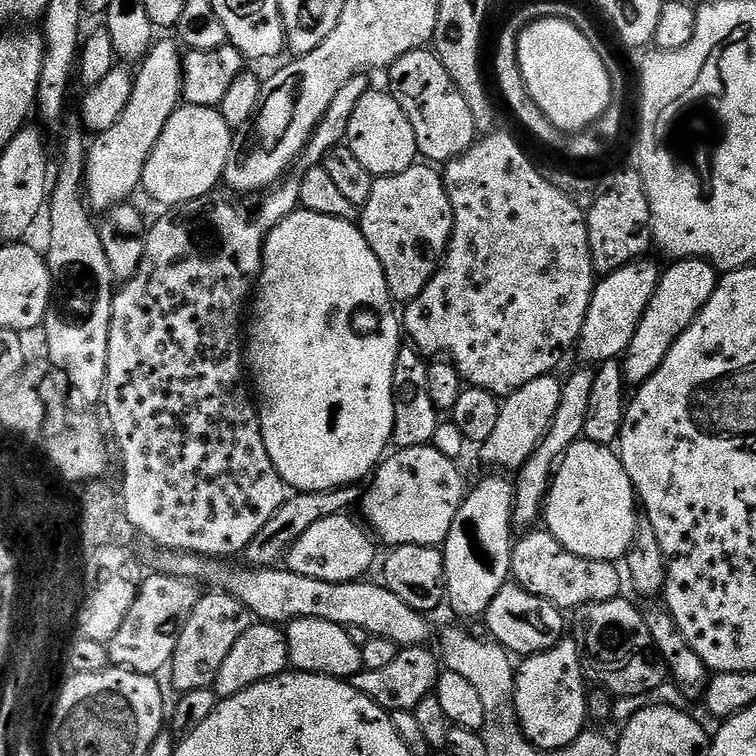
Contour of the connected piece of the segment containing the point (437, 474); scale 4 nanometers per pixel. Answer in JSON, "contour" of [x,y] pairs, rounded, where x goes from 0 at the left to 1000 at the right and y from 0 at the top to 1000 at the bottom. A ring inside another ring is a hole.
{"contour":[[[570,590],[520,597],[496,620],[489,635],[492,642],[480,652],[485,697],[497,709],[503,708],[513,722],[552,720],[575,725],[586,721],[616,655],[608,616],[604,610],[590,606],[590,601],[579,601],[579,595]]]}

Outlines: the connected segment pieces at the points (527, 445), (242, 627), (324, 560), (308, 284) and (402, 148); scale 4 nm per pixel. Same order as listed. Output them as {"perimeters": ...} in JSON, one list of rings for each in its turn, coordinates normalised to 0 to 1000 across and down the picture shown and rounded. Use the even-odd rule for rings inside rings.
{"perimeters":[[[[730,495],[706,500],[706,505],[675,520],[663,533],[655,569],[648,574],[648,579],[643,579],[643,585],[634,589],[632,593],[636,606],[656,618],[652,620],[688,620],[720,582],[720,575],[724,574],[725,566],[733,558],[733,548],[738,548],[743,508],[739,501],[735,504],[735,500]]],[[[295,780],[276,783],[280,783],[276,788],[275,784],[266,787],[251,817],[246,817],[235,854],[230,854],[225,890],[228,889],[228,905],[234,917],[280,910],[299,865],[304,865],[310,849],[315,849],[315,844],[320,844],[320,839],[325,839],[325,833],[336,824],[333,811],[325,802],[320,802],[320,796],[315,796],[315,791]]],[[[450,679],[438,681],[410,696],[399,710],[385,722],[376,743],[382,755],[401,763],[421,765],[431,770],[475,769],[489,751],[497,735],[491,708],[485,700],[468,688],[464,681]]],[[[393,278],[385,280],[373,294],[368,294],[362,304],[357,304],[349,321],[349,340],[336,377],[336,390],[331,397],[333,425],[329,429],[327,425],[325,429],[325,487],[336,509],[337,528],[341,530],[344,573],[352,585],[352,601],[357,601],[357,611],[362,611],[368,627],[382,647],[392,651],[425,651],[471,643],[478,639],[475,635],[480,630],[491,631],[499,615],[509,607],[521,569],[521,474],[526,474],[526,463],[532,459],[532,423],[519,406],[521,398],[513,388],[511,368],[505,362],[505,347],[495,341],[495,331],[489,331],[484,315],[467,292],[431,288],[431,283]]],[[[488,119],[474,130],[468,156],[463,156],[458,193],[468,198],[474,214],[479,214],[495,235],[532,230],[532,225],[546,221],[553,212],[548,167],[542,167],[542,156],[532,151],[532,140],[526,140],[526,135],[508,119]]]]}

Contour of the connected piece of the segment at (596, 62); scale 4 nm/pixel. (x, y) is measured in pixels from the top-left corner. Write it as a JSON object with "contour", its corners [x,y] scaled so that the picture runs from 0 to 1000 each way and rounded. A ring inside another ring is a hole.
{"contour":[[[725,21],[721,26],[706,26],[702,32],[697,32],[693,37],[689,37],[688,45],[683,50],[683,81],[688,83],[688,97],[693,104],[694,114],[698,115],[698,126],[714,142],[721,156],[743,175],[770,175],[782,171],[782,164],[788,157],[790,163],[798,155],[799,147],[812,136],[812,127],[810,127],[812,112],[804,97],[804,90],[799,86],[799,74],[791,67],[784,49],[782,46],[778,49],[778,46],[779,44],[774,38],[762,37],[754,29],[741,25],[739,21]]]}

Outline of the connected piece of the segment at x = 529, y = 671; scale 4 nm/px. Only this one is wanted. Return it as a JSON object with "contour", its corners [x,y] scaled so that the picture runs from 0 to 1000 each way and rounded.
{"contour":[[[747,844],[739,847],[731,857],[722,860],[721,862],[709,862],[705,868],[694,868],[687,874],[685,882],[683,884],[683,906],[680,907],[680,934],[683,935],[683,948],[688,956],[688,966],[693,970],[693,975],[697,976],[698,983],[705,984],[712,992],[717,992],[722,997],[728,997],[733,992],[743,992],[749,987],[754,987],[770,970],[775,966],[772,956],[779,956],[780,943],[778,939],[778,923],[780,919],[779,911],[772,911],[775,906],[775,885],[767,870],[767,857],[763,854],[761,845]]]}

